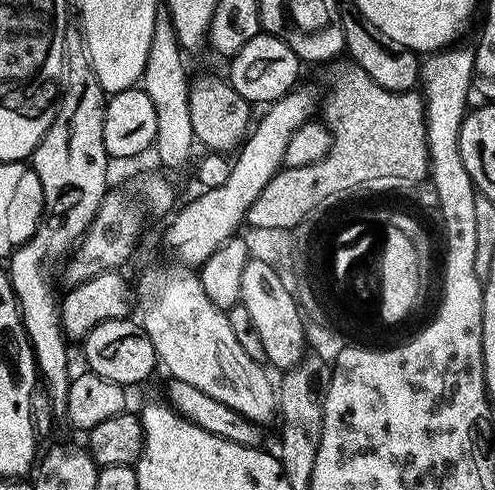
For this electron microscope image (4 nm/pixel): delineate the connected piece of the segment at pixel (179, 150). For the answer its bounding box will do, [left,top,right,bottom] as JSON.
[142,16,196,170]

